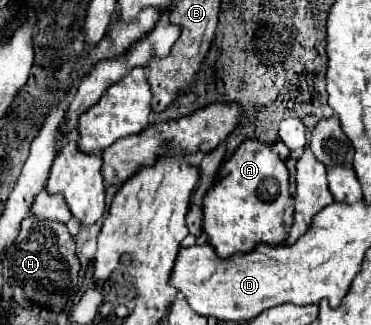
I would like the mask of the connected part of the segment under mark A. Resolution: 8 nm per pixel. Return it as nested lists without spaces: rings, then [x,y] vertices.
[[[255,139],[239,145],[229,161],[220,167],[213,187],[203,201],[203,229],[217,257],[229,259],[235,253],[249,253],[255,245],[281,245],[293,225],[293,197],[289,193],[289,173],[277,153]]]

